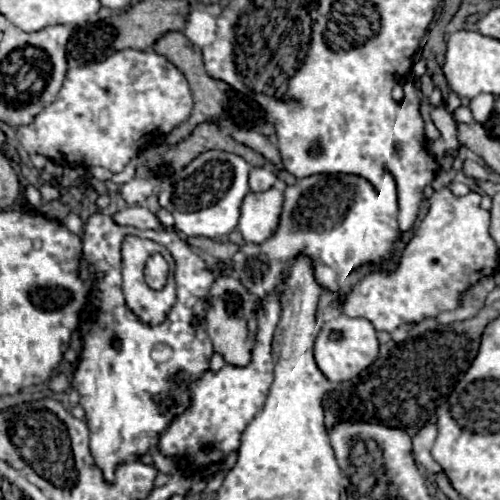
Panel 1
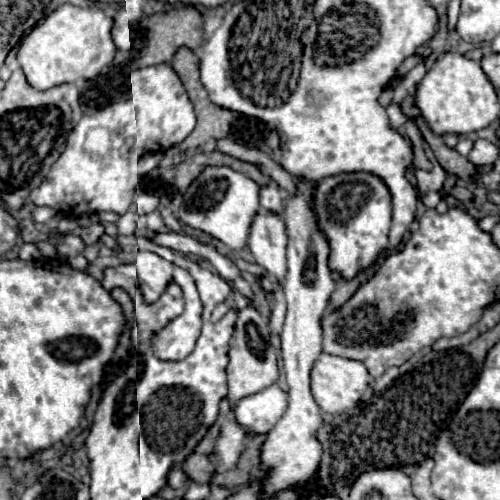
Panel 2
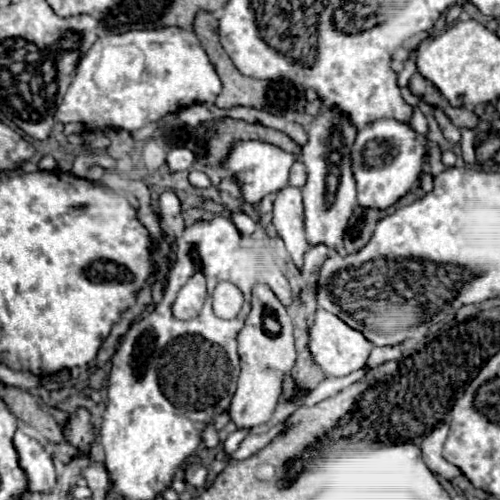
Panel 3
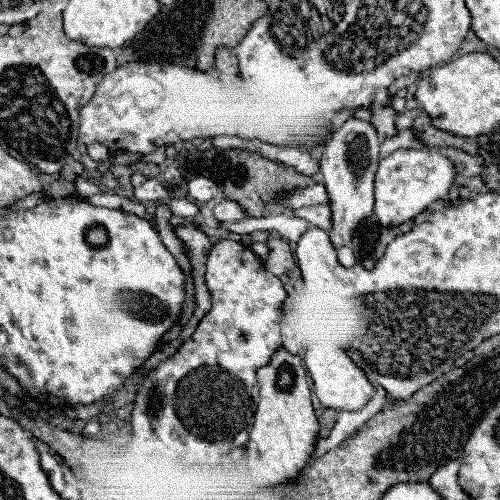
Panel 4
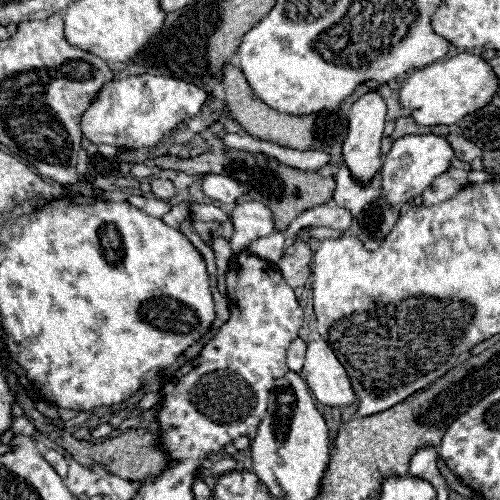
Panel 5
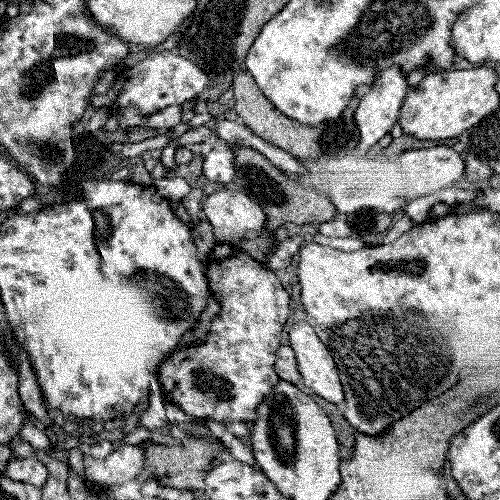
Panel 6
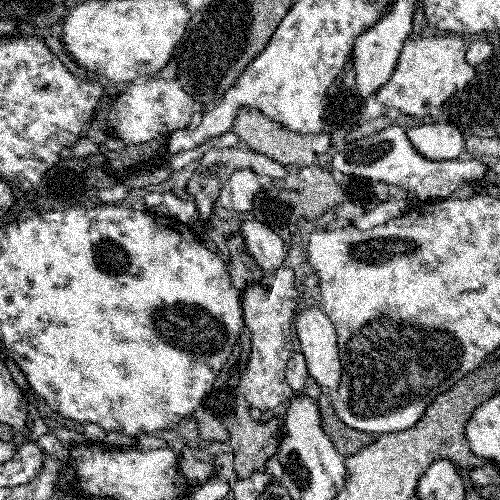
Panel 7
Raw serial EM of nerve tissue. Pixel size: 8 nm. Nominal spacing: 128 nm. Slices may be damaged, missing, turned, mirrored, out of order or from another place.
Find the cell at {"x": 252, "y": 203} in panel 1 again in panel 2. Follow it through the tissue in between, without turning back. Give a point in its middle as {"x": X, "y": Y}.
{"x": 268, "y": 244}

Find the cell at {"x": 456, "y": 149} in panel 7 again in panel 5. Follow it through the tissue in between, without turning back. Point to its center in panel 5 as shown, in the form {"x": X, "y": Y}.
{"x": 414, "y": 163}

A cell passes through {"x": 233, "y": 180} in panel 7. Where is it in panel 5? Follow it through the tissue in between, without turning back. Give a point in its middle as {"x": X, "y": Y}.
{"x": 223, "y": 189}

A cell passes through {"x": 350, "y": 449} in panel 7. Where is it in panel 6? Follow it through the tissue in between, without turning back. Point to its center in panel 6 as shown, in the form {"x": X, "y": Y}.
{"x": 344, "y": 431}

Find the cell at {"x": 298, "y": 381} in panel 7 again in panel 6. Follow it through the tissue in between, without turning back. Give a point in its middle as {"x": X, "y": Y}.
{"x": 287, "y": 369}

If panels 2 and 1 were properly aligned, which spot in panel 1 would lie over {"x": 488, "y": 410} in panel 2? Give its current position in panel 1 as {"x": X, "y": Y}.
{"x": 493, "y": 383}

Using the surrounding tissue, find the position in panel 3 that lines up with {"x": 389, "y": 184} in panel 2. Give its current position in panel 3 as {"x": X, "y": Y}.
{"x": 410, "y": 147}

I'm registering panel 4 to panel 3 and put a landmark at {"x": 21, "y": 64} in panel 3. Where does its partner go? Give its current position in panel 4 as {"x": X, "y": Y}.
{"x": 37, "y": 93}

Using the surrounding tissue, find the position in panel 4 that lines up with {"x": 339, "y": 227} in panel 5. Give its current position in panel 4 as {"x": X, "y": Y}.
{"x": 325, "y": 226}

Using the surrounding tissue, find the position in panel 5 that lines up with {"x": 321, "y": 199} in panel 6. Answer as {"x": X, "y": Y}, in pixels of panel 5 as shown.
{"x": 331, "y": 187}

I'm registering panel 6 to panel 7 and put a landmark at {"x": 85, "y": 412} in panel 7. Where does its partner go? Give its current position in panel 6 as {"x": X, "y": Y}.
{"x": 82, "y": 407}

